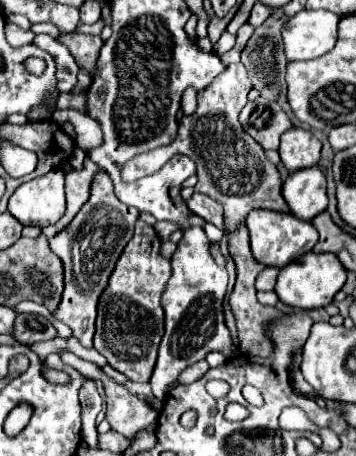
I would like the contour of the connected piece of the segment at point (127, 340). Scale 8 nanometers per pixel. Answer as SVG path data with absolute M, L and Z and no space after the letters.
M138 221L134 237L124 247L106 289L98 299L94 349L108 359L110 367L124 373L134 383L150 381L158 357L158 345L164 335L164 311L160 307L160 295L170 279L170 261L160 257L158 249L160 239L156 231Z

